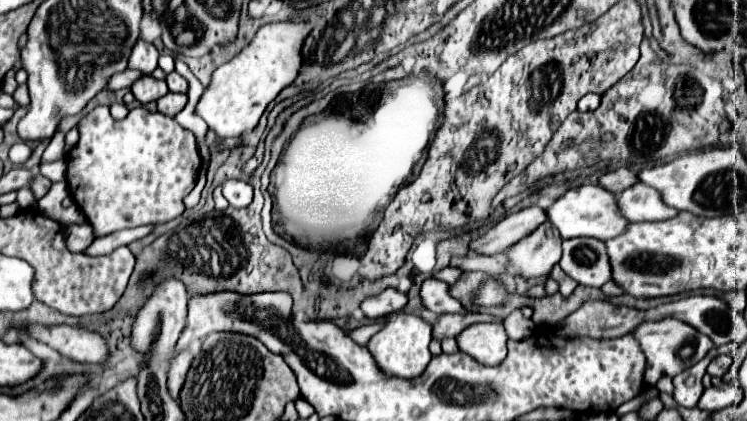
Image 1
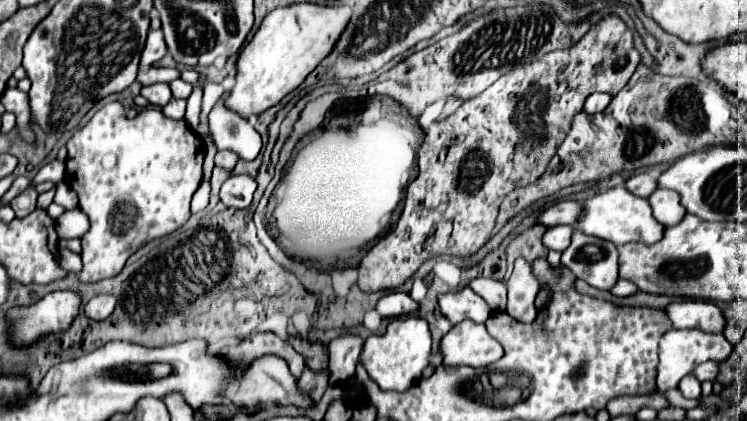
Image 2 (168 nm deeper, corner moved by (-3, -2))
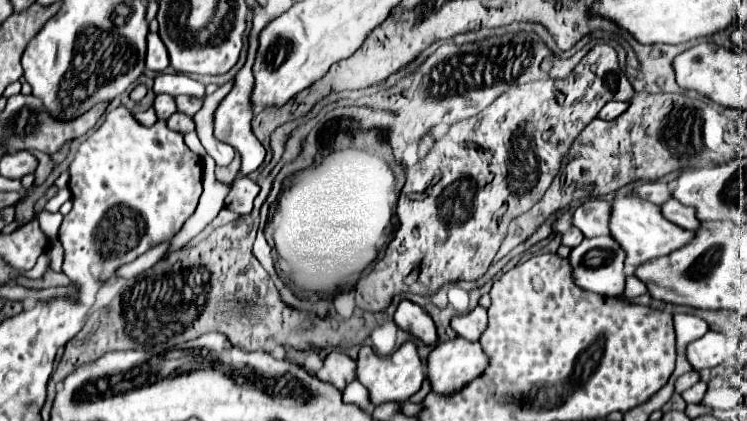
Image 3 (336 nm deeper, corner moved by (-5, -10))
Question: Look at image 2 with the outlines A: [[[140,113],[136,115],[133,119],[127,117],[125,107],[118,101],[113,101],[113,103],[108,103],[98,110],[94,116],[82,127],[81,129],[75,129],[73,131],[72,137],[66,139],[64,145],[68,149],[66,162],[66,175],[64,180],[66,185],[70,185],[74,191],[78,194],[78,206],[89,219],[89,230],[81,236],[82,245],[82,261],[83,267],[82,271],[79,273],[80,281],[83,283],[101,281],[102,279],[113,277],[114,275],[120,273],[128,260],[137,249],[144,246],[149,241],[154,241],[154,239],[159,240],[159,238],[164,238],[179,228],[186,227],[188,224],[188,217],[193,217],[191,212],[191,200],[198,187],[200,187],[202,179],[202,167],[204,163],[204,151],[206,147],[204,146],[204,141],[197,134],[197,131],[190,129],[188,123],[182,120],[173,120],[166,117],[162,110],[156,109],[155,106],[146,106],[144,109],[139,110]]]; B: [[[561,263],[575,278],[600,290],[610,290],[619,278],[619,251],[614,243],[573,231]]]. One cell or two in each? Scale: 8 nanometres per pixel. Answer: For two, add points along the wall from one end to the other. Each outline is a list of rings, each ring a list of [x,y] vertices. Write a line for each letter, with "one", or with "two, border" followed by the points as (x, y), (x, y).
A: one
B: one

